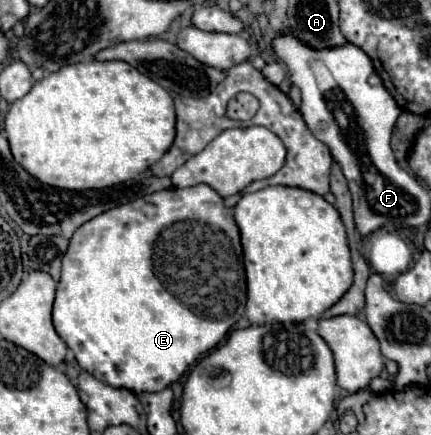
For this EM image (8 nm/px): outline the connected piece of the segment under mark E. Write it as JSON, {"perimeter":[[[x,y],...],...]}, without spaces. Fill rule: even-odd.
{"perimeter":[[[193,185],[187,189],[173,187],[143,199],[109,209],[73,233],[69,249],[63,255],[61,281],[53,305],[55,329],[75,353],[81,369],[111,387],[123,387],[135,393],[163,391],[175,383],[201,355],[206,355],[225,340],[234,324],[229,315],[235,315],[247,297],[243,253],[241,261],[223,261],[225,255],[221,255],[225,253],[223,235],[227,235],[227,243],[241,241],[233,209],[227,209],[225,203],[221,209],[223,197],[219,193],[209,185]],[[139,205],[153,209],[155,215],[151,217],[147,211],[137,209]]]}

